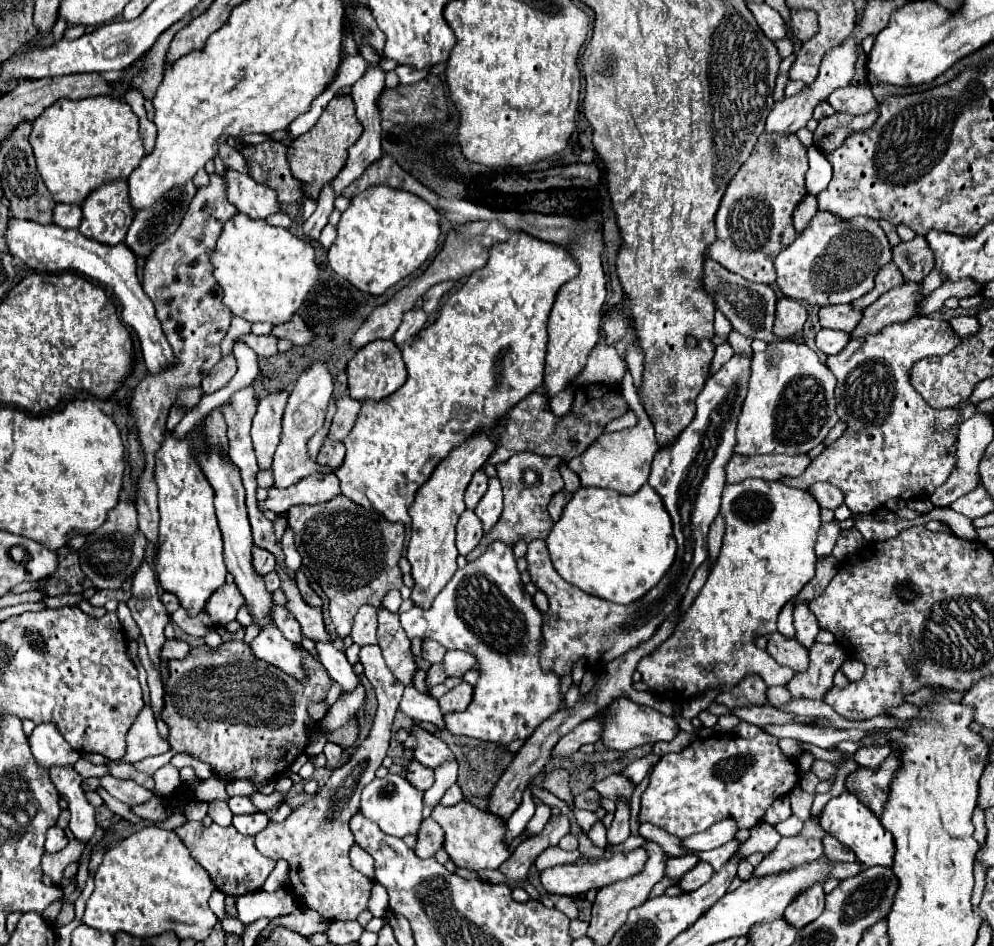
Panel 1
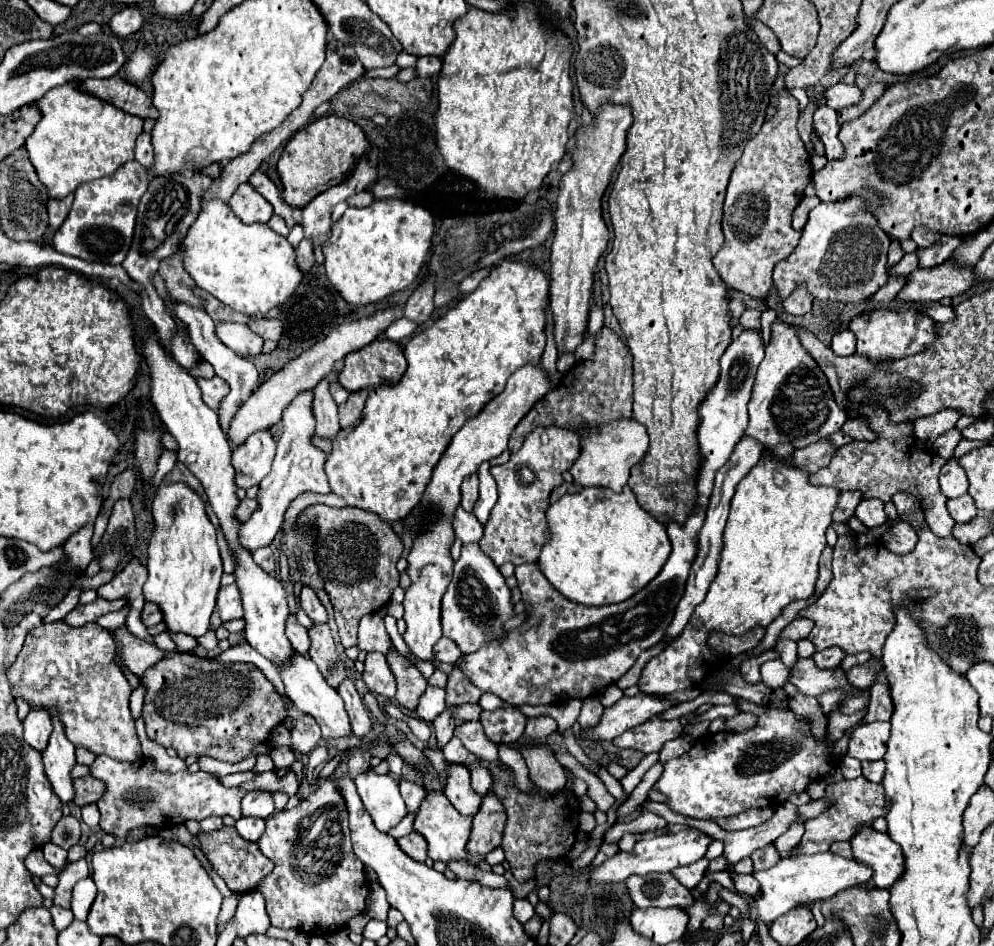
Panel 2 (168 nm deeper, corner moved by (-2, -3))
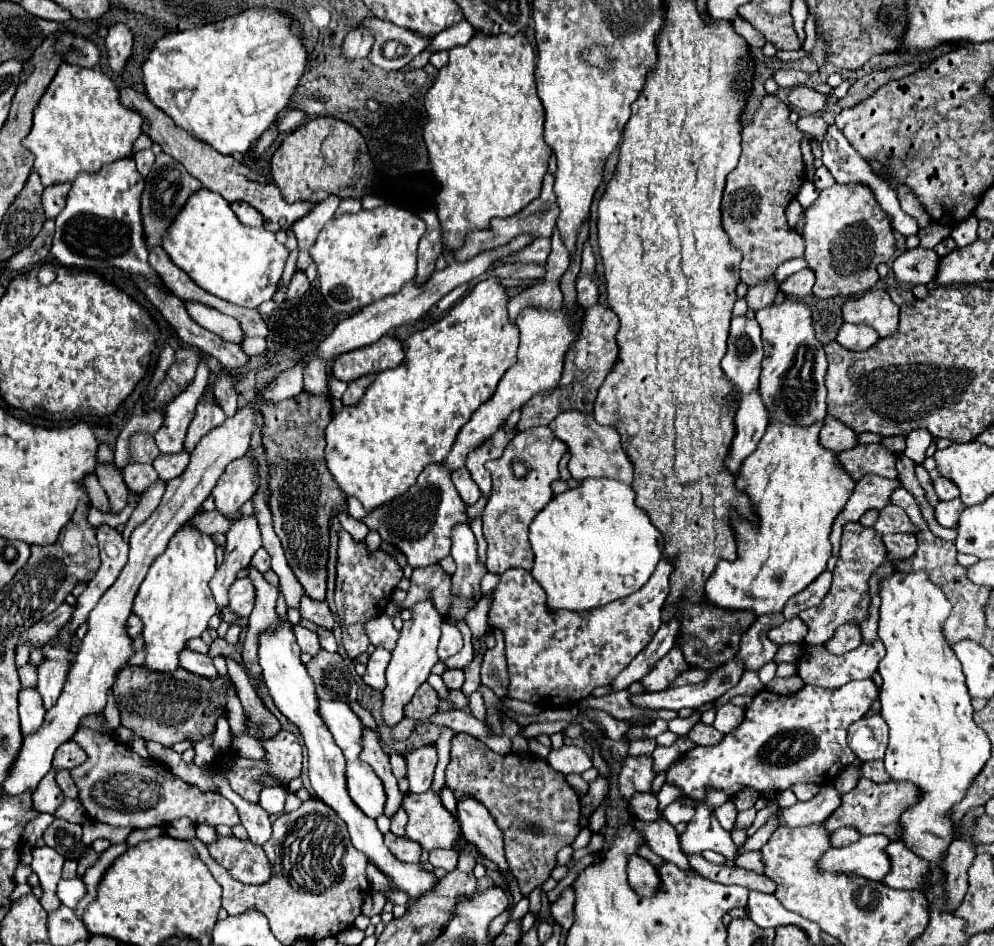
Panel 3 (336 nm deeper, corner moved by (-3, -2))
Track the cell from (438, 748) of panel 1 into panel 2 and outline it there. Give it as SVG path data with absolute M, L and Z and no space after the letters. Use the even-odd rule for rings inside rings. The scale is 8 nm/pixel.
M447 762L447 788L445 794L449 802L455 806L455 810L463 816L475 816L481 806L481 796L473 792L469 770L465 766L457 766Z

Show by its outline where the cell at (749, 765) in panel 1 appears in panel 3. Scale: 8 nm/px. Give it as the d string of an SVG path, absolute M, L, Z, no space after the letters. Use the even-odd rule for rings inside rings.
M852 681L838 689L820 689L812 685L804 685L798 693L792 695L778 695L768 689L762 689L754 701L746 709L746 717L740 723L738 729L724 735L724 739L716 745L708 747L694 747L688 753L684 753L668 771L666 771L666 783L674 785L682 791L682 795L690 799L704 799L708 791L724 791L730 799L740 791L740 787L752 787L758 793L770 793L770 791L786 791L792 789L798 783L818 783L818 785L830 785L838 773L848 767L854 761L854 753L846 743L846 729L864 717L864 713L870 709L872 701L878 699L880 691L874 685L874 681Z

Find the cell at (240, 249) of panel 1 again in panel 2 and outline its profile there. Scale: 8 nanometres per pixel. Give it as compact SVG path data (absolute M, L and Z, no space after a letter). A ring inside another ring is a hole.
M215 198L201 204L201 212L189 226L179 250L185 270L199 288L249 316L265 316L271 308L281 306L303 280L287 238L275 234L267 224L245 226L227 202Z

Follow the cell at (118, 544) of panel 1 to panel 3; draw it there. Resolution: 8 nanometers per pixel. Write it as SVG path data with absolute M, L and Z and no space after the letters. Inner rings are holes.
M98 465L96 475L110 499L110 513L120 513L128 503L128 487L114 465Z

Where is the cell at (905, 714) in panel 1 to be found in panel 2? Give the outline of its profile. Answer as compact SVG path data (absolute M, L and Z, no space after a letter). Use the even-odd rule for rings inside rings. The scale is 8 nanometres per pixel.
M875 682L871 686L871 702L869 702L869 710L863 718L863 722L875 722L875 720L889 720L891 718L891 696L887 692L887 686L883 686L881 682Z

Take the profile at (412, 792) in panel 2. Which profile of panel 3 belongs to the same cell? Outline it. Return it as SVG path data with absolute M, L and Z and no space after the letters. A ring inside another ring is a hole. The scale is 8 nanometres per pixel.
M400 807L398 811L396 811L396 815L392 817L392 833L394 835L398 835L398 837L402 837L402 835L406 835L404 833L404 829L406 829L406 823L408 823L408 815L406 815L406 811L404 811L404 807Z

